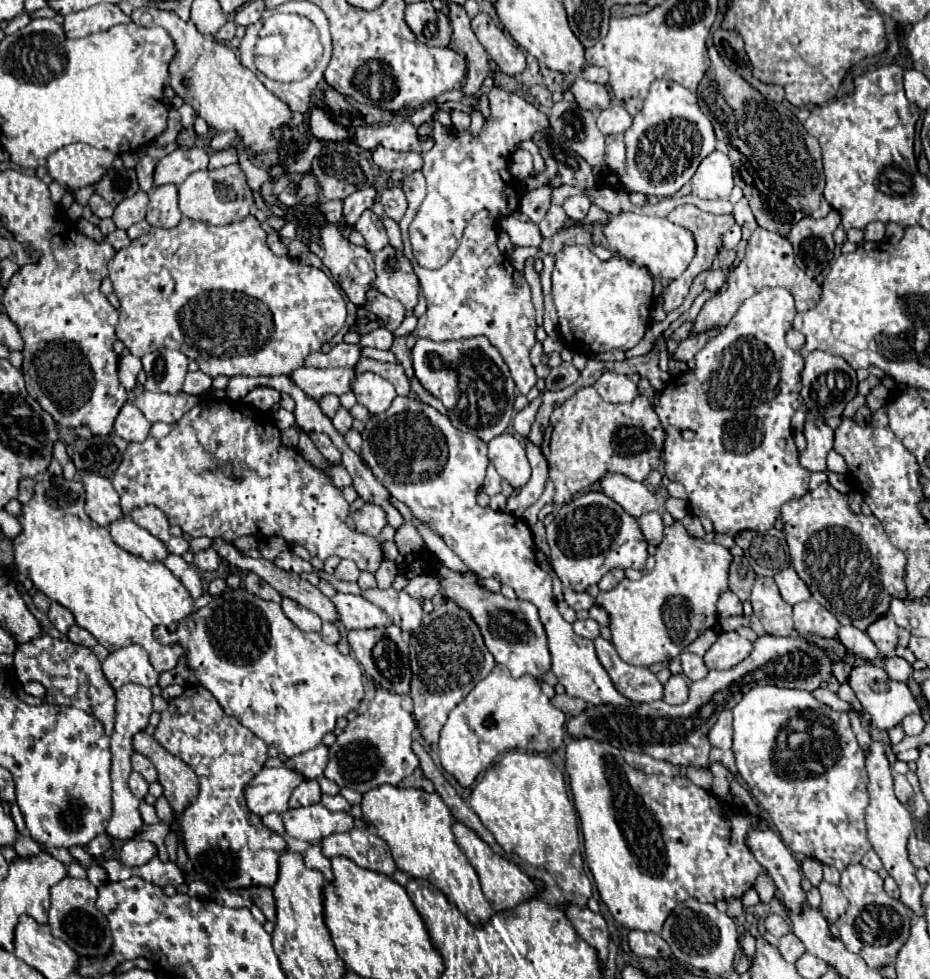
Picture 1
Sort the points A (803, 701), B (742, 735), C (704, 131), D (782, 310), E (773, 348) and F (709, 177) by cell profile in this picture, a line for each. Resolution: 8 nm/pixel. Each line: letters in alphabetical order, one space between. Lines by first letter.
A B
C
D E
F

